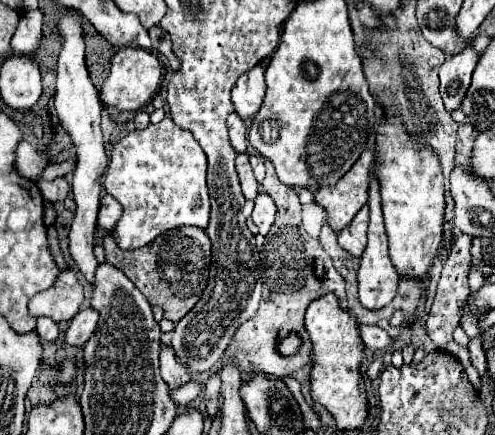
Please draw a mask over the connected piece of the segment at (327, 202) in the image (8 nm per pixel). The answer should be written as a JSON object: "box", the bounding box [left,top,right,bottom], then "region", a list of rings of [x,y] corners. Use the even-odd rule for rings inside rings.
{"box":[314,145,374,231],"region":[[[372,145],[366,147],[360,159],[352,165],[352,171],[332,187],[318,187],[314,201],[322,205],[328,213],[328,225],[336,231],[342,231],[350,225],[354,215],[366,205],[368,199],[368,175],[374,163]]]}

